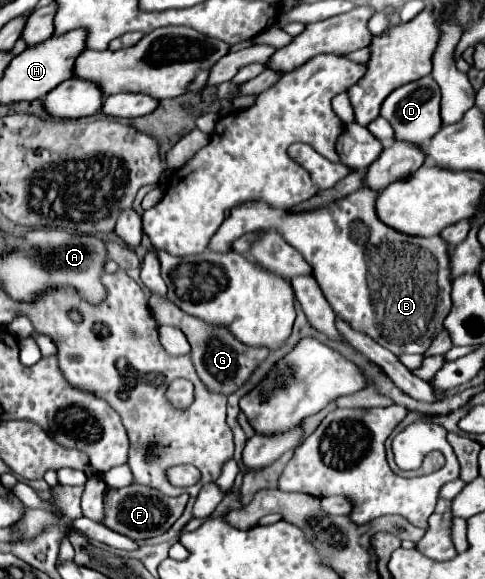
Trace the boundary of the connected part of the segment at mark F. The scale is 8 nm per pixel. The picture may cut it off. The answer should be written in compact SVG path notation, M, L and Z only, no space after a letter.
M135 482L125 488L119 488L119 490L109 488L105 494L105 522L103 524L119 534L125 534L127 538L133 538L133 540L153 538L153 536L167 532L173 526L173 522L183 514L187 500L189 500L189 494L169 498L169 496L163 496L155 488L135 484Z

